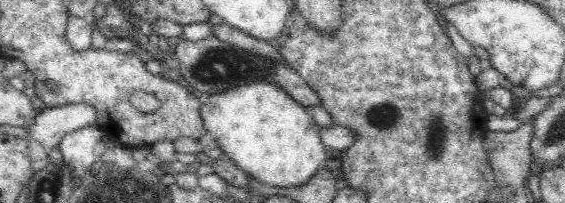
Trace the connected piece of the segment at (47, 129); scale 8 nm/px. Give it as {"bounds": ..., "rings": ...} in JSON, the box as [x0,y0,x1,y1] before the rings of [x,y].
{"bounds":[26,104,95,153],"rings":[[[86,104],[74,105],[59,105],[51,108],[44,108],[41,112],[34,115],[34,119],[26,126],[26,137],[29,137],[31,141],[36,141],[44,147],[46,153],[52,149],[60,147],[60,141],[68,133],[80,129],[80,127],[86,127],[95,123],[95,113],[93,107]]]}

